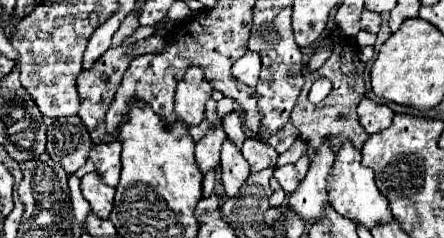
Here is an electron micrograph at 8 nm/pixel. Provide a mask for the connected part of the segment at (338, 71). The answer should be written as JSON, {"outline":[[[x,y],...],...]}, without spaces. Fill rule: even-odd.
{"outline":[[[325,34],[321,38],[319,48],[325,48],[325,46],[331,46],[331,56],[327,58],[327,62],[319,70],[309,70],[309,66],[303,68],[305,86],[303,86],[303,90],[299,94],[299,100],[297,100],[297,104],[295,104],[293,112],[291,112],[291,122],[299,130],[299,138],[305,140],[315,150],[323,142],[327,142],[331,146],[333,154],[337,154],[337,150],[339,150],[339,146],[343,146],[343,142],[353,142],[353,146],[357,150],[361,150],[363,142],[369,138],[369,134],[359,124],[357,104],[365,98],[363,73],[367,64],[359,58],[361,56],[359,48],[357,48],[355,40],[349,38],[349,36],[337,36],[337,38],[333,38],[331,34]],[[319,78],[329,78],[333,82],[333,90],[331,90],[331,94],[323,102],[311,104],[307,100],[307,94],[309,94],[311,84],[315,80],[319,80]]]}

